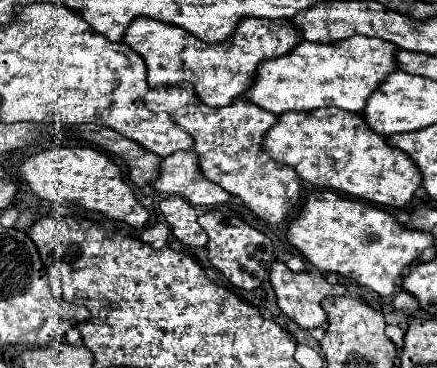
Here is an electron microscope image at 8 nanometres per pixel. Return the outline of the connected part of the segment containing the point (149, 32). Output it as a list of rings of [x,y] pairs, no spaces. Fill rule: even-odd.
[[[137,16],[125,30],[123,42],[145,60],[149,88],[187,80],[193,84],[193,90],[203,104],[219,108],[227,106],[233,98],[239,98],[251,86],[255,68],[261,60],[287,54],[301,42],[301,36],[287,19],[245,18],[227,40],[207,44],[179,26]]]

